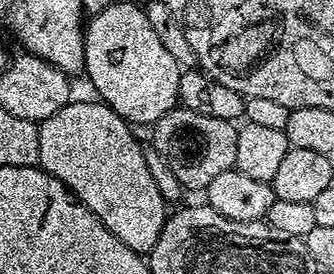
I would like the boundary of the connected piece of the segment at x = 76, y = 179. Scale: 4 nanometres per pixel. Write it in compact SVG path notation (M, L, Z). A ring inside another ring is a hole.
M70 101L59 109L59 113L47 117L39 124L40 170L44 174L55 176L72 192L73 198L82 203L123 245L138 253L148 253L159 239L160 231L164 229L167 218L166 201L147 169L142 144L137 144L137 139L133 136L134 128L106 103L92 102Z

